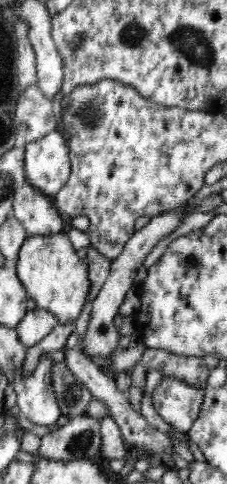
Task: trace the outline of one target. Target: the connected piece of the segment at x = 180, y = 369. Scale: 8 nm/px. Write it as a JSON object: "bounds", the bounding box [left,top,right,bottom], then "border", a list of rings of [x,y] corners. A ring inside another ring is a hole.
{"bounds":[128,348,209,412],"border":[[[146,348],[141,359],[131,369],[128,381],[128,400],[135,412],[141,411],[142,391],[145,387],[145,372],[148,369],[156,369],[163,376],[173,376],[185,381],[185,384],[195,388],[207,387],[209,367],[203,357],[184,356],[171,353],[166,349]]]}

